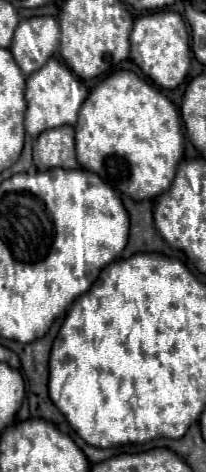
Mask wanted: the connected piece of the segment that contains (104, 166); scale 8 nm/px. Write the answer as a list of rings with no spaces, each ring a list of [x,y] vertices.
[[[129,70],[113,72],[91,89],[74,130],[79,164],[135,202],[169,190],[183,158],[183,127],[177,107],[151,82]]]

